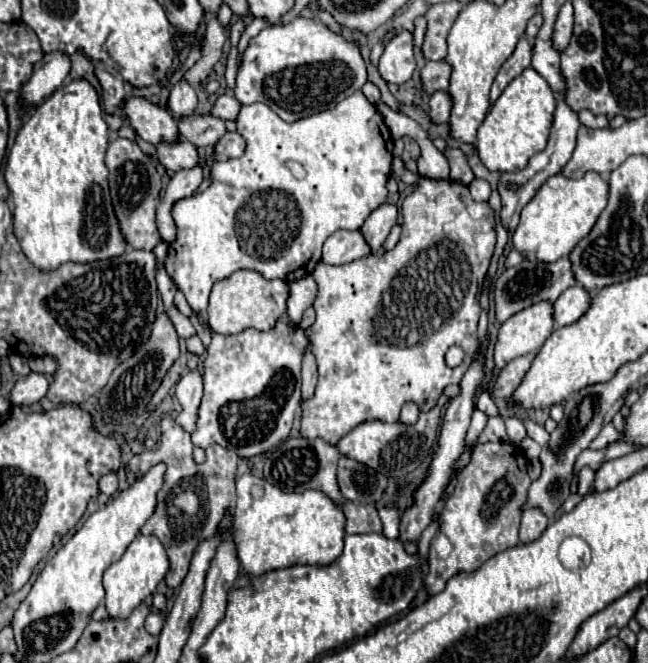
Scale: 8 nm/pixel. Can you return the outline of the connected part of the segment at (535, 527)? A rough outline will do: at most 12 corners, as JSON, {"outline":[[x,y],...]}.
{"outline":[[526,509],[520,523],[520,543],[530,543],[548,527],[540,509]]}

